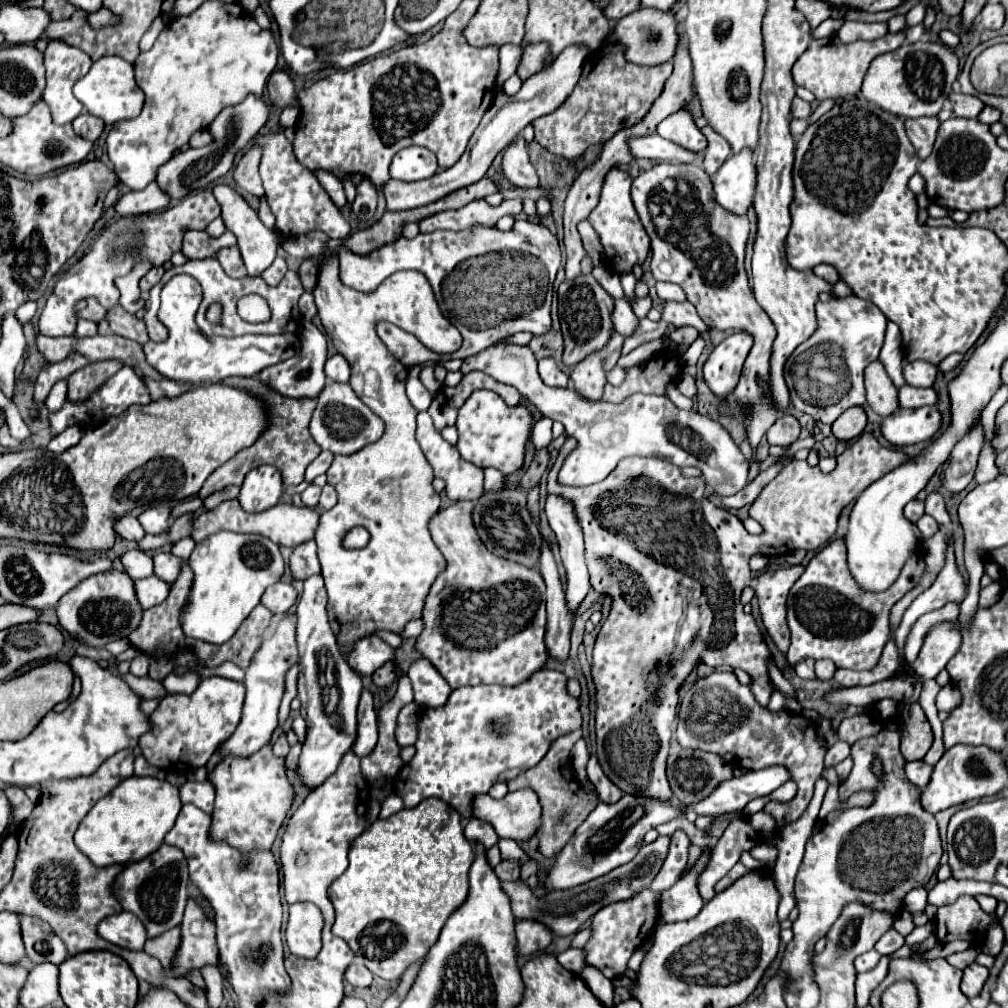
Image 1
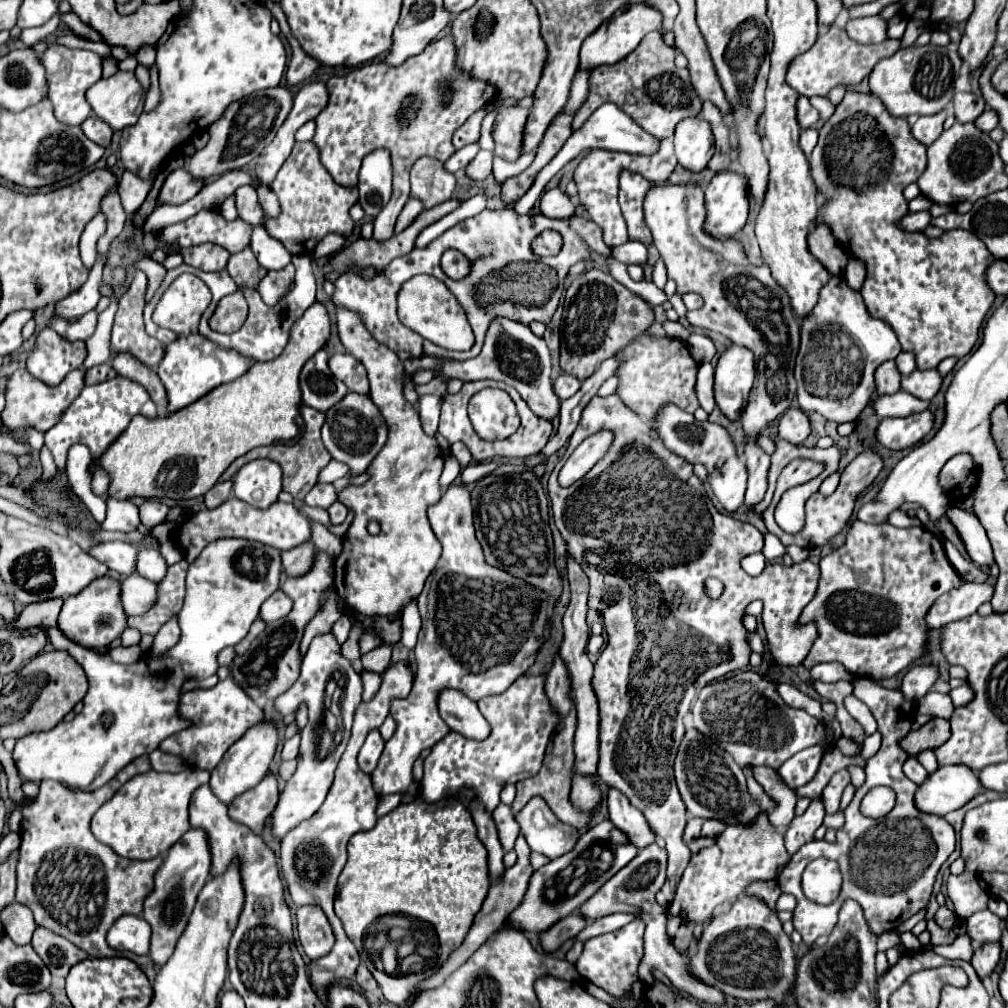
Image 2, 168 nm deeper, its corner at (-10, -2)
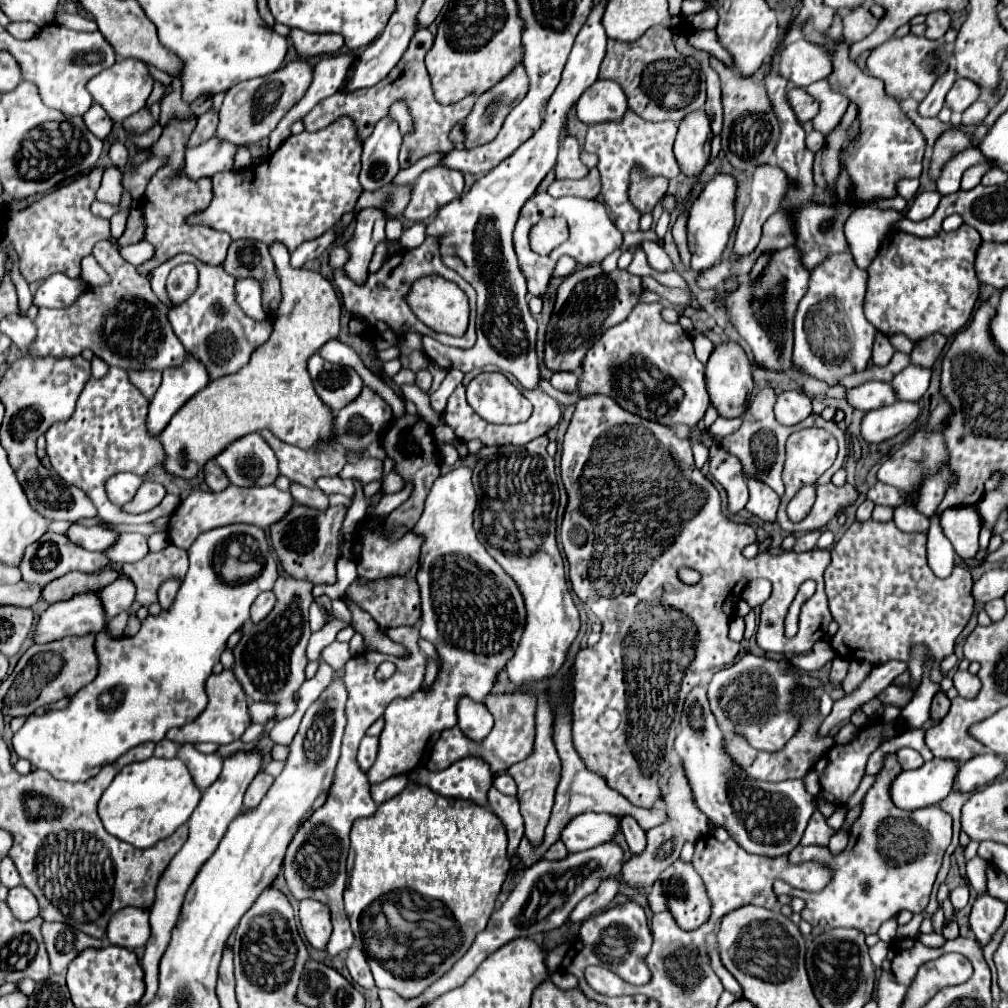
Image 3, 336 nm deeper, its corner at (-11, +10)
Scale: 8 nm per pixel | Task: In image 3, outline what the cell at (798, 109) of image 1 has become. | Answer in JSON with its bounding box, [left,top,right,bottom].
[788,87,818,123]

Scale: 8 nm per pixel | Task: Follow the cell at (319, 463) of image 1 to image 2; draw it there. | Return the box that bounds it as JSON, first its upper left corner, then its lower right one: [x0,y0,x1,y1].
[319,461,349,483]

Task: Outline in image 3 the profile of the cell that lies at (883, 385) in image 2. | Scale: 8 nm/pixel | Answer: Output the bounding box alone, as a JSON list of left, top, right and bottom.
[872,335,894,367]

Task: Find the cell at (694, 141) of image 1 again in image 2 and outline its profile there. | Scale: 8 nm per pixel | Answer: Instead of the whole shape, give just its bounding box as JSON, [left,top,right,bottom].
[675,117,713,173]

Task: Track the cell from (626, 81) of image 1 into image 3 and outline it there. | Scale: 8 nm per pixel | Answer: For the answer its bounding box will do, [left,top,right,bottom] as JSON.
[600,27,706,123]

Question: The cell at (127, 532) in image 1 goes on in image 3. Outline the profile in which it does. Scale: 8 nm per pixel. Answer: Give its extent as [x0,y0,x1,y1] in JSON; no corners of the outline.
[106,475,142,507]

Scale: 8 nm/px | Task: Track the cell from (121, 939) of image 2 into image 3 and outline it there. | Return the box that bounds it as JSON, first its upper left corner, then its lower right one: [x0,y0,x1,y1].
[106,907,150,949]

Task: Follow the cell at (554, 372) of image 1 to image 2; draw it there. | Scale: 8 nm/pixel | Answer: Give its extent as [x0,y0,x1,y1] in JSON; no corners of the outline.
[555,375,581,401]

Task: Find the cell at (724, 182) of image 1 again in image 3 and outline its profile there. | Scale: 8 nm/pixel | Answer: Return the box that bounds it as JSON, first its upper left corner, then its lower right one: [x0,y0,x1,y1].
[688,173,736,271]

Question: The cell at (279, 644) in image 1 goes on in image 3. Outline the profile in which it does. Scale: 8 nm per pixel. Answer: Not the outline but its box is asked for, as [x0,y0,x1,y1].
[140,749,262,1003]

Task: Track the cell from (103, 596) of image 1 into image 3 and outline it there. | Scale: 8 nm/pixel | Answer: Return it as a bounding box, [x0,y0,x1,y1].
[36,591,108,643]

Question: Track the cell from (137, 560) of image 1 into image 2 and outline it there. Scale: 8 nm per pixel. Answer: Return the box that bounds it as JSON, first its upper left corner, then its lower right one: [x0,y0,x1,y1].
[89,541,137,575]

